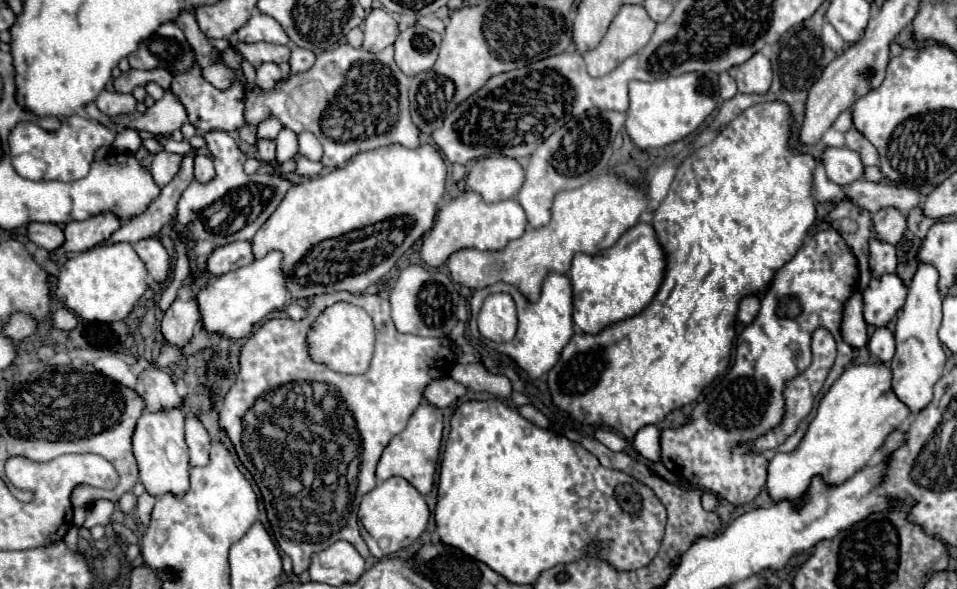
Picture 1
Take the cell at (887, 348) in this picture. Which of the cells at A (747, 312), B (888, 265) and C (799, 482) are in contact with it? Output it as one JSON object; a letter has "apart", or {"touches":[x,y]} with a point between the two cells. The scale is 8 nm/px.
{"A":"apart","B":"apart","C":{"touches":[881,362]}}

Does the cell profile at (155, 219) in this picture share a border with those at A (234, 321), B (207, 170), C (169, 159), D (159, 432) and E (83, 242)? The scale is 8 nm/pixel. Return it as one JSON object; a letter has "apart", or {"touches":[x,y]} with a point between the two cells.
{"A":"apart","B":{"touches":[192,167]},"C":{"touches":[175,173]},"D":"apart","E":{"touches":[111,233]}}

